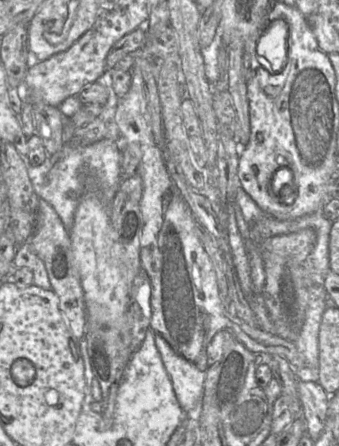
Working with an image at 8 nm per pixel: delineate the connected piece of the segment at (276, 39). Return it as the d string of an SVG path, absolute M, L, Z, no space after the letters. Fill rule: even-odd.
M273 22L257 43L259 63L270 73L281 72L288 59L288 26L285 23L285 31L280 31L277 23Z

